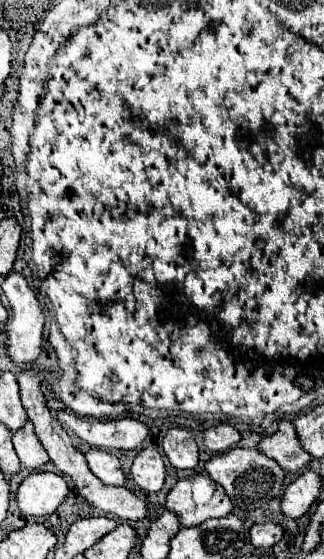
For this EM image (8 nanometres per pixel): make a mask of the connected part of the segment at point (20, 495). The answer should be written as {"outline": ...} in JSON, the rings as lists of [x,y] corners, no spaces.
{"outline":[[[33,472],[29,474],[17,490],[17,506],[23,516],[49,516],[65,500],[69,486],[63,476],[53,472]]]}

